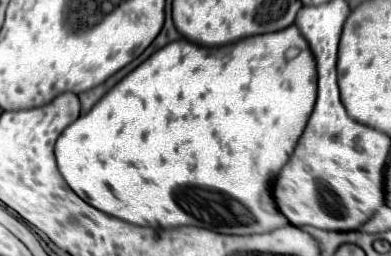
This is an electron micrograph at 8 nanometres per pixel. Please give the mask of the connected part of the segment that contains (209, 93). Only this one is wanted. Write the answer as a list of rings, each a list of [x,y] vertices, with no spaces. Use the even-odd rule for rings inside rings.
[[[293,24],[285,30],[273,32],[273,34],[261,34],[261,36],[251,36],[245,40],[239,40],[231,46],[225,48],[203,48],[197,44],[191,44],[187,40],[177,40],[167,46],[163,46],[159,52],[153,52],[143,64],[139,64],[135,70],[131,70],[123,80],[119,80],[87,114],[79,116],[71,126],[59,134],[55,142],[55,160],[57,160],[57,170],[67,182],[67,186],[83,198],[87,204],[95,206],[97,210],[119,218],[123,222],[135,224],[135,226],[145,226],[145,228],[179,228],[179,226],[199,226],[207,230],[215,230],[219,234],[261,234],[269,232],[275,228],[281,228],[281,214],[275,208],[275,202],[271,200],[271,186],[277,176],[277,172],[285,166],[285,162],[291,158],[297,140],[301,138],[307,118],[313,110],[315,104],[315,60],[313,54],[305,42],[305,38],[299,34],[299,28]],[[297,50],[297,56],[287,56],[287,52]],[[219,192],[225,192],[233,200],[237,200],[241,206],[245,206],[249,212],[267,218],[267,222],[259,222],[259,218],[247,218],[247,222],[235,222],[235,226],[223,226],[223,202],[219,202]]]

